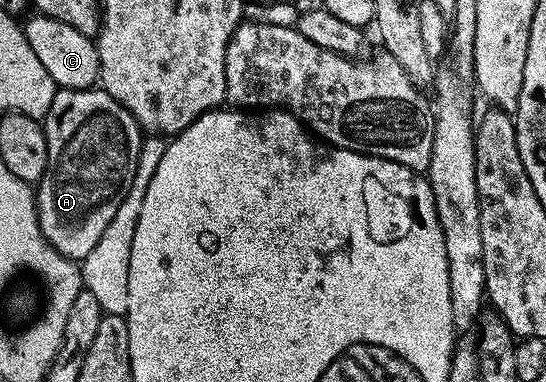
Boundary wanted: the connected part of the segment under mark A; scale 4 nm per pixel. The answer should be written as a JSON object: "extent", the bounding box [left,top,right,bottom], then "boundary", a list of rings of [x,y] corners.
{"extent":[35,88,143,262],"boundary":[[[97,88],[60,89],[49,115],[43,121],[43,127],[49,147],[49,165],[47,174],[35,192],[39,226],[54,250],[69,260],[83,262],[87,254],[95,250],[99,238],[103,238],[107,226],[111,226],[119,206],[123,206],[123,198],[127,198],[135,182],[135,174],[139,170],[143,129],[118,100],[111,98],[109,92]]]}

